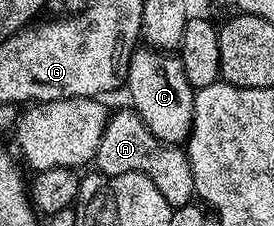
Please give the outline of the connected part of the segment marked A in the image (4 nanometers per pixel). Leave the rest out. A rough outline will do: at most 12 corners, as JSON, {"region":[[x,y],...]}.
{"region":[[125,108],[96,149],[102,174],[145,174],[172,207],[196,189],[190,160]]}

